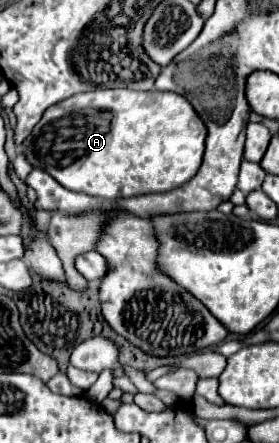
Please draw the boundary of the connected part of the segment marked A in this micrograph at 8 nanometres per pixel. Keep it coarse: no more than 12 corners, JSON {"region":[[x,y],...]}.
{"region":[[95,90],[21,152],[103,200],[191,180],[207,128],[175,92]]}

